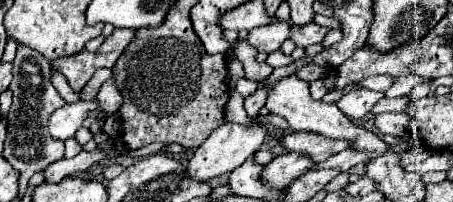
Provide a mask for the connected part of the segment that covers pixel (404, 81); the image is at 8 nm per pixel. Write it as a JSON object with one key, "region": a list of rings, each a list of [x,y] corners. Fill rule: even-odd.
{"region":[[[409,74],[409,76],[399,76],[395,78],[393,86],[385,92],[387,98],[397,98],[397,96],[407,96],[413,86],[417,86],[423,78],[419,74]]]}

